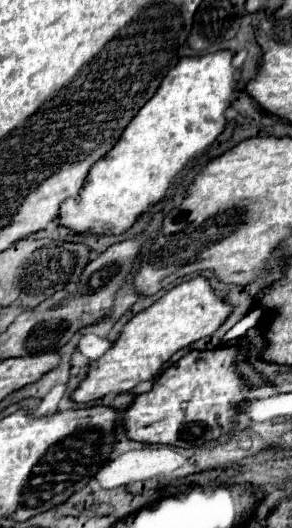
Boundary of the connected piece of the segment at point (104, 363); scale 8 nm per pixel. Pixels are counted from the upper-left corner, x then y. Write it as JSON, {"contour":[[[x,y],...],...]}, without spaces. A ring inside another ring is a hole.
{"contour":[[[196,276],[174,286],[150,308],[138,312],[124,326],[114,346],[102,358],[90,362],[88,376],[76,388],[72,400],[90,402],[106,394],[128,392],[144,380],[154,380],[158,372],[162,372],[164,364],[172,358],[172,354],[176,354],[180,348],[194,344],[200,338],[214,334],[224,324],[232,310],[234,306],[224,302],[224,298],[218,296],[216,290],[212,290],[210,280],[204,276]]]}

